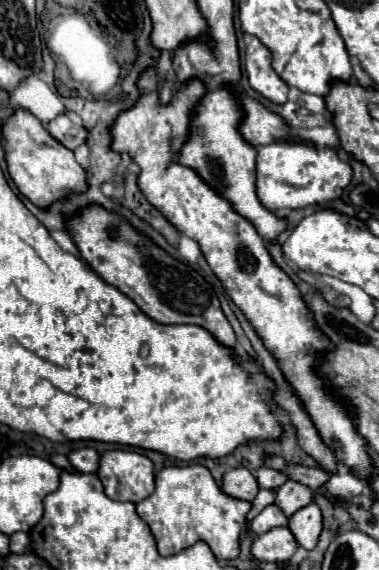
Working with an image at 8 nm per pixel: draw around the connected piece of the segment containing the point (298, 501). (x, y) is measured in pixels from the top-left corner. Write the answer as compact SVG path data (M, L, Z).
M288 480L284 486L276 492L276 506L290 518L296 510L308 506L312 502L314 494L304 484L294 484L294 480Z

